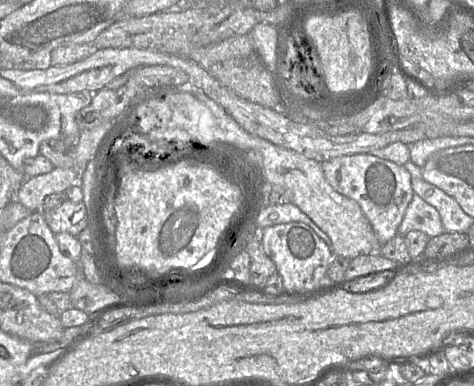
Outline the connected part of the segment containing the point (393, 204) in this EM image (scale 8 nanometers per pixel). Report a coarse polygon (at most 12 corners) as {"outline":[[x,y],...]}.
{"outline":[[371,154],[321,163],[382,245],[414,192],[404,166]]}

